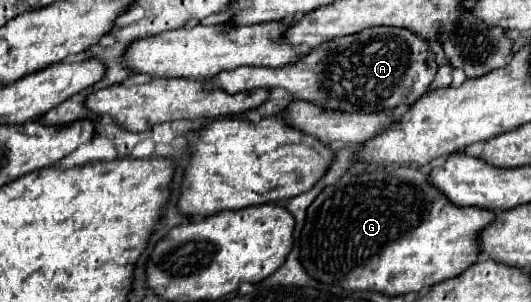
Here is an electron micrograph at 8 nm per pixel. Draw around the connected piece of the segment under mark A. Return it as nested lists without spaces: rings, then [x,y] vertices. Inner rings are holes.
[[[374,27],[350,37],[340,37],[312,49],[294,65],[286,67],[238,67],[234,71],[222,71],[206,89],[228,89],[228,93],[250,91],[258,87],[282,87],[304,101],[314,101],[324,109],[346,113],[378,113],[392,111],[398,105],[412,105],[430,91],[438,63],[430,45],[420,41],[408,29],[398,27]]]

